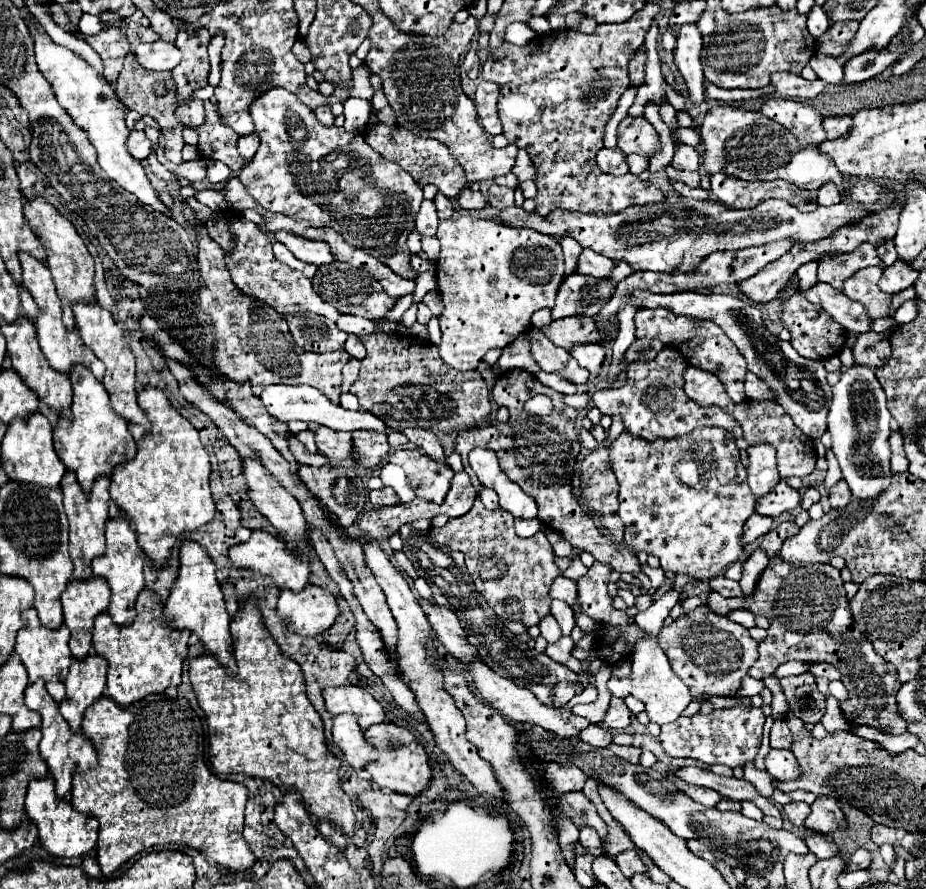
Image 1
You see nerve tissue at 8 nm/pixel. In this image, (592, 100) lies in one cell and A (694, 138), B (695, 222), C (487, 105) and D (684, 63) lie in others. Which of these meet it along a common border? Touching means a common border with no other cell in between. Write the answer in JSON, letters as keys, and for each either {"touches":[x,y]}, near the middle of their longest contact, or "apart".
{"A":"apart","B":{"touches":[598,212]},"C":{"touches":[497,101]},"D":"apart"}

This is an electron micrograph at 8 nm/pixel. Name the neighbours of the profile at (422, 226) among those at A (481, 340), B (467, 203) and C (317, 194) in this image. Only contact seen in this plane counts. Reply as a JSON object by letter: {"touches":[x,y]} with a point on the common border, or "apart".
{"A":{"touches":[437,227]},"B":"apart","C":{"touches":[416,213]}}

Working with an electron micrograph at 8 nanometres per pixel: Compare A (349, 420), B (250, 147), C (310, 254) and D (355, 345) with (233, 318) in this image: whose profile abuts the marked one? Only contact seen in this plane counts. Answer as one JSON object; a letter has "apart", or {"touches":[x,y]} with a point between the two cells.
{"A":{"touches":[302,384]},"B":"apart","C":"apart","D":{"touches":[347,353]}}

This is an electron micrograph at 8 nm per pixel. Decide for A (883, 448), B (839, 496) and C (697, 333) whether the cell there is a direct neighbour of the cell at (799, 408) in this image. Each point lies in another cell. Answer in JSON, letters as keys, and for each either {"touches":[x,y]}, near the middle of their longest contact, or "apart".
{"A":{"touches":[829,407]},"B":"apart","C":{"touches":[698,320]}}

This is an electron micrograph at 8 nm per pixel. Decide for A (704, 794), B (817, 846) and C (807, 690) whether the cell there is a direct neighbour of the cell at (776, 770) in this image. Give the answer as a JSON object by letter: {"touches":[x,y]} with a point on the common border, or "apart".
{"A":"apart","B":"apart","C":"apart"}

